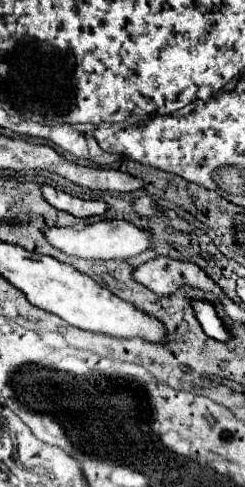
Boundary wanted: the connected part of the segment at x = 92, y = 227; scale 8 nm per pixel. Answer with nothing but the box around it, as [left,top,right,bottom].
[43,220,151,260]

